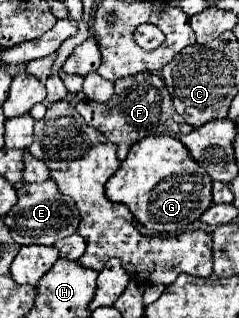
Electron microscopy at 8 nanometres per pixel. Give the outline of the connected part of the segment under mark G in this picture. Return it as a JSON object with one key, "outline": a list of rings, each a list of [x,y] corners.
{"outline":[[[150,135],[130,147],[120,169],[106,183],[106,197],[112,203],[126,205],[134,219],[152,233],[174,235],[194,223],[212,205],[210,187],[212,179],[190,159],[190,153],[178,139]]]}

